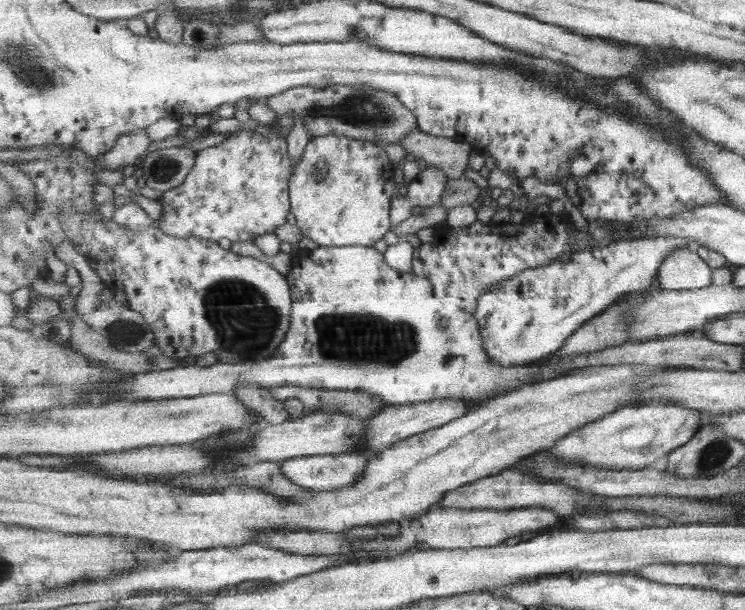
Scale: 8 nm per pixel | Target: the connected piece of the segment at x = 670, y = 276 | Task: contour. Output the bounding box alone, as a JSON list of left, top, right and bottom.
[657,247,713,290]

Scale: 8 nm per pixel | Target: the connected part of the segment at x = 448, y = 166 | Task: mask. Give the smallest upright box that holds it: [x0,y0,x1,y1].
[399,130,470,179]

